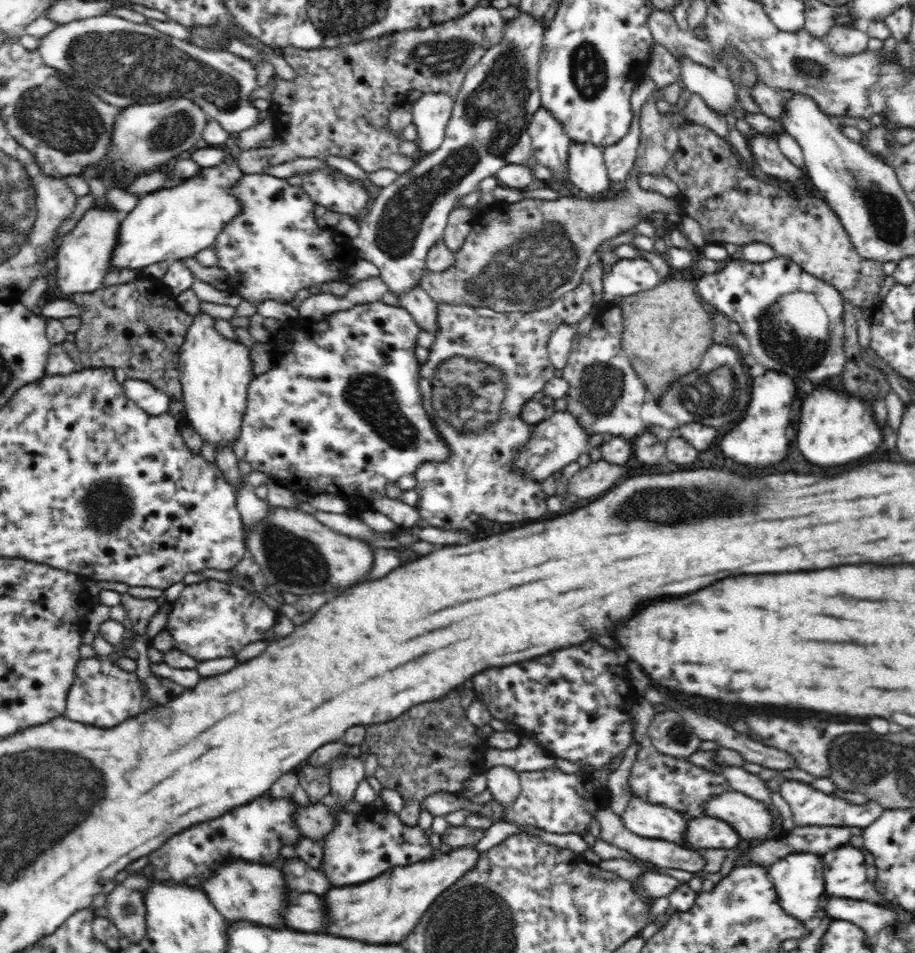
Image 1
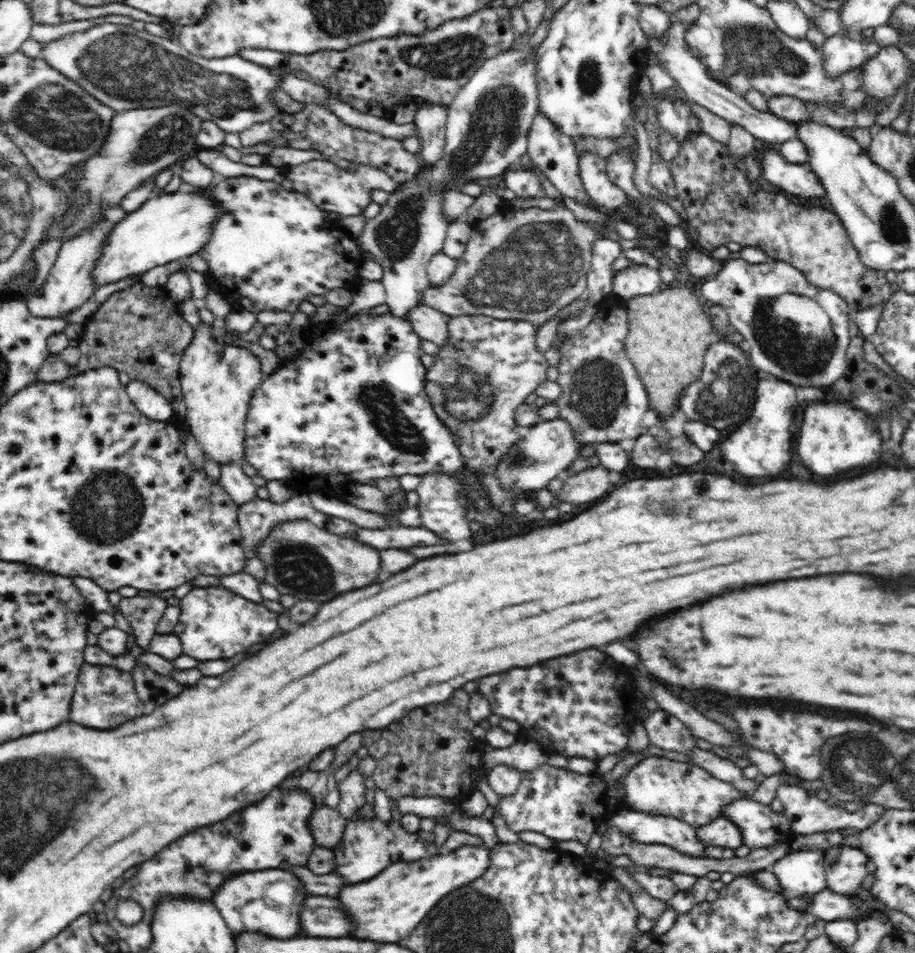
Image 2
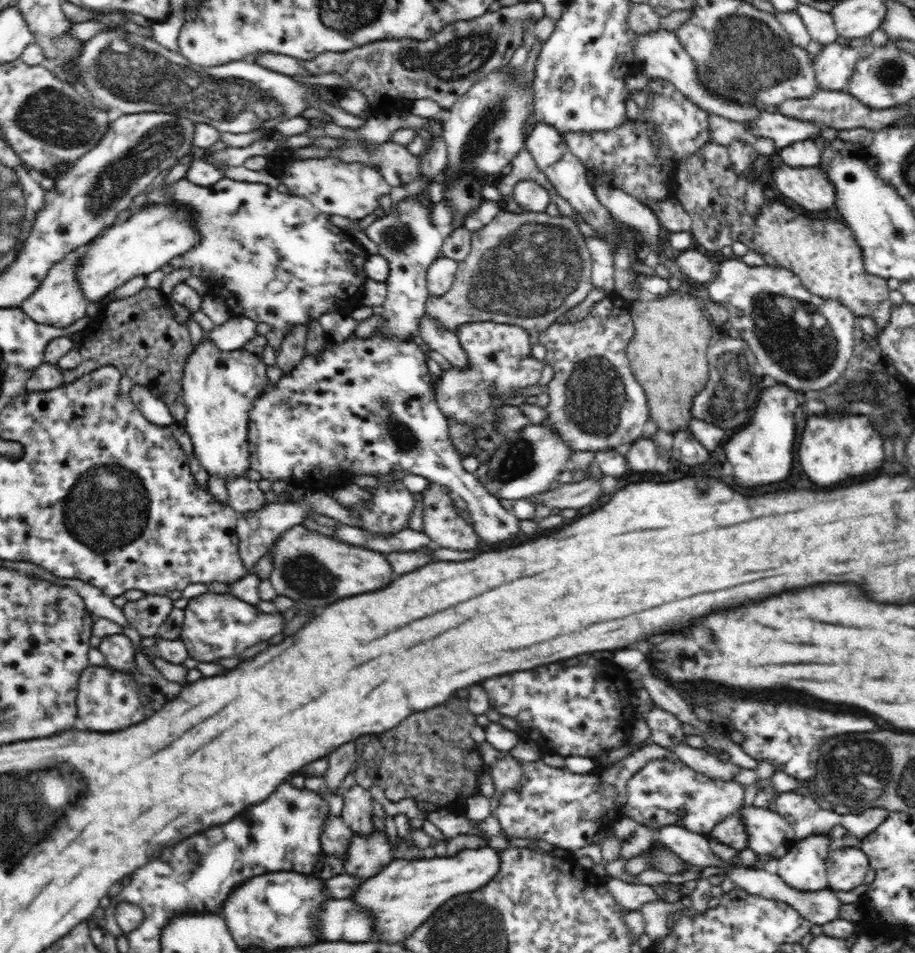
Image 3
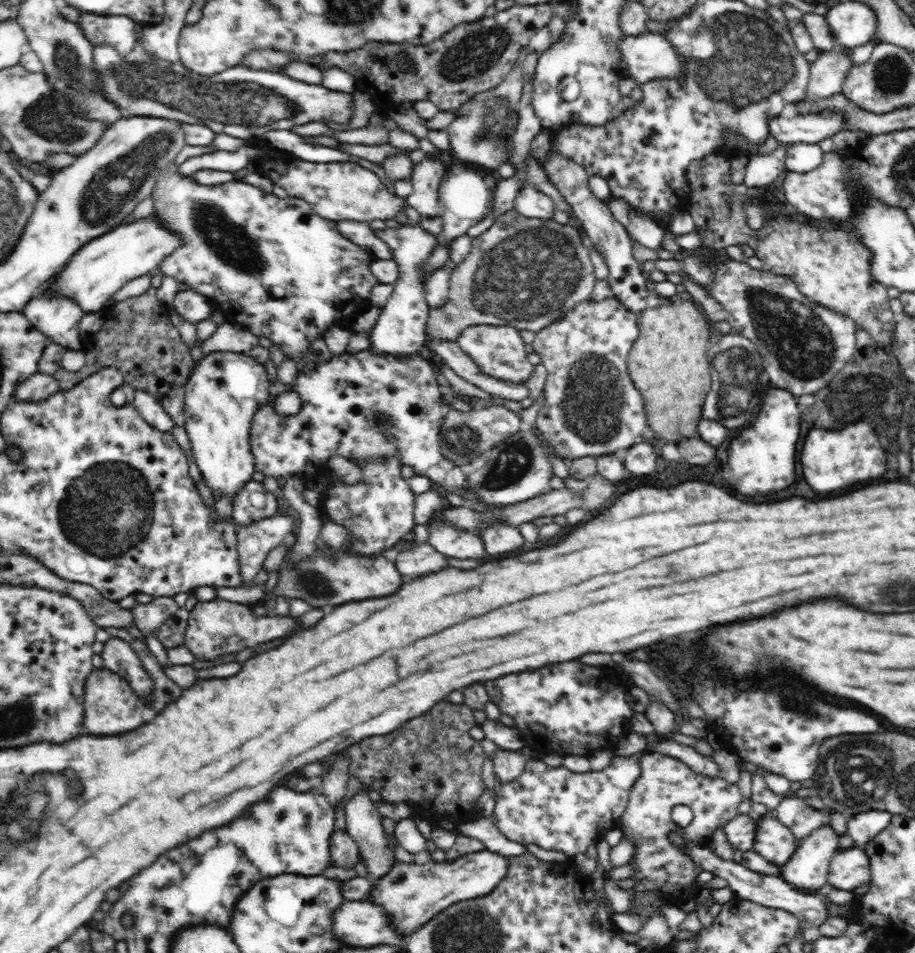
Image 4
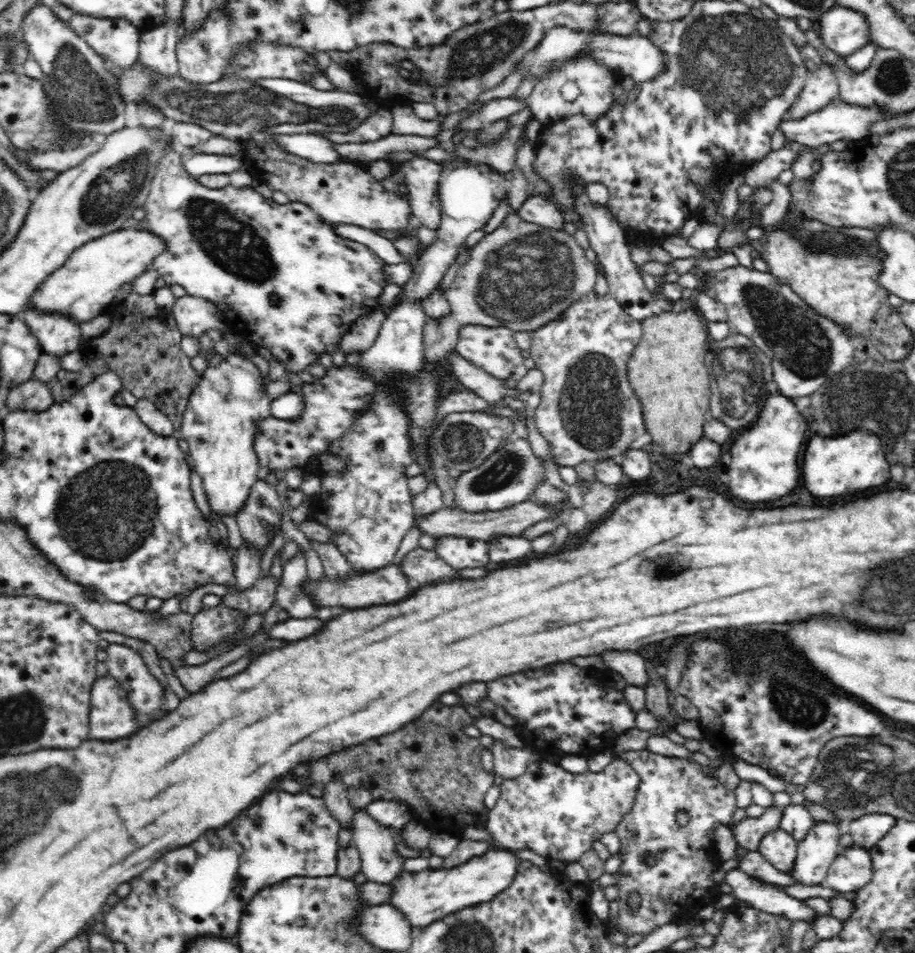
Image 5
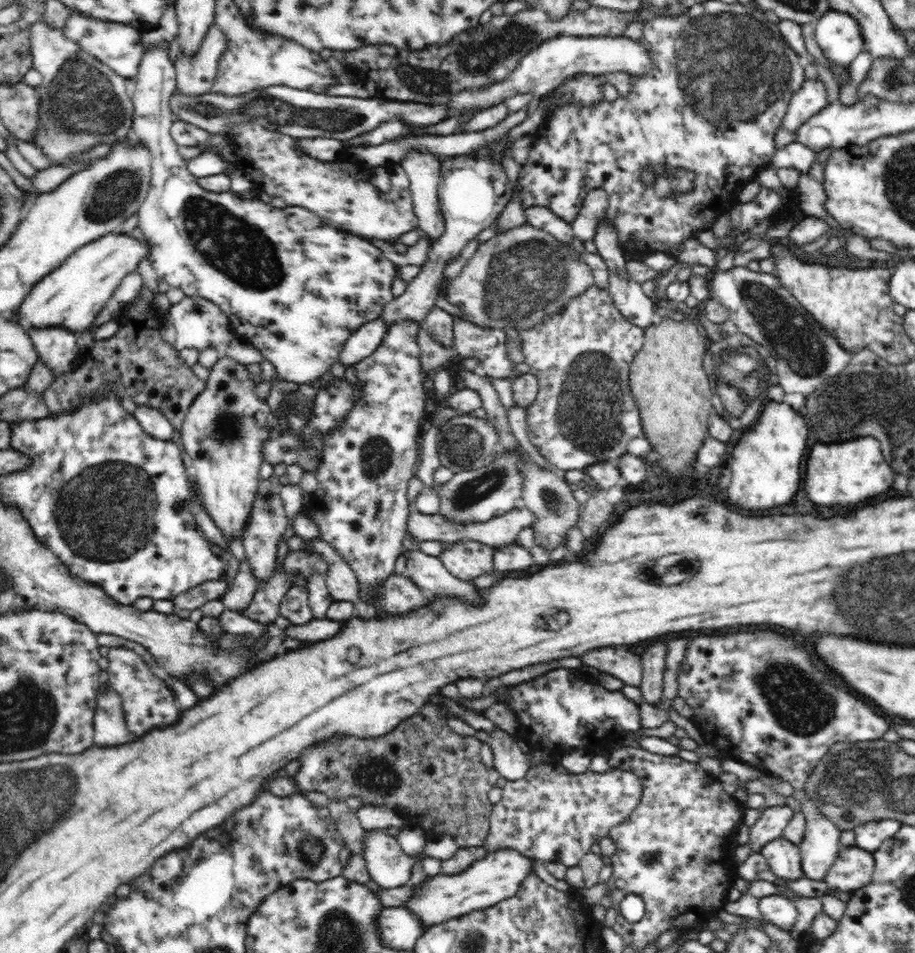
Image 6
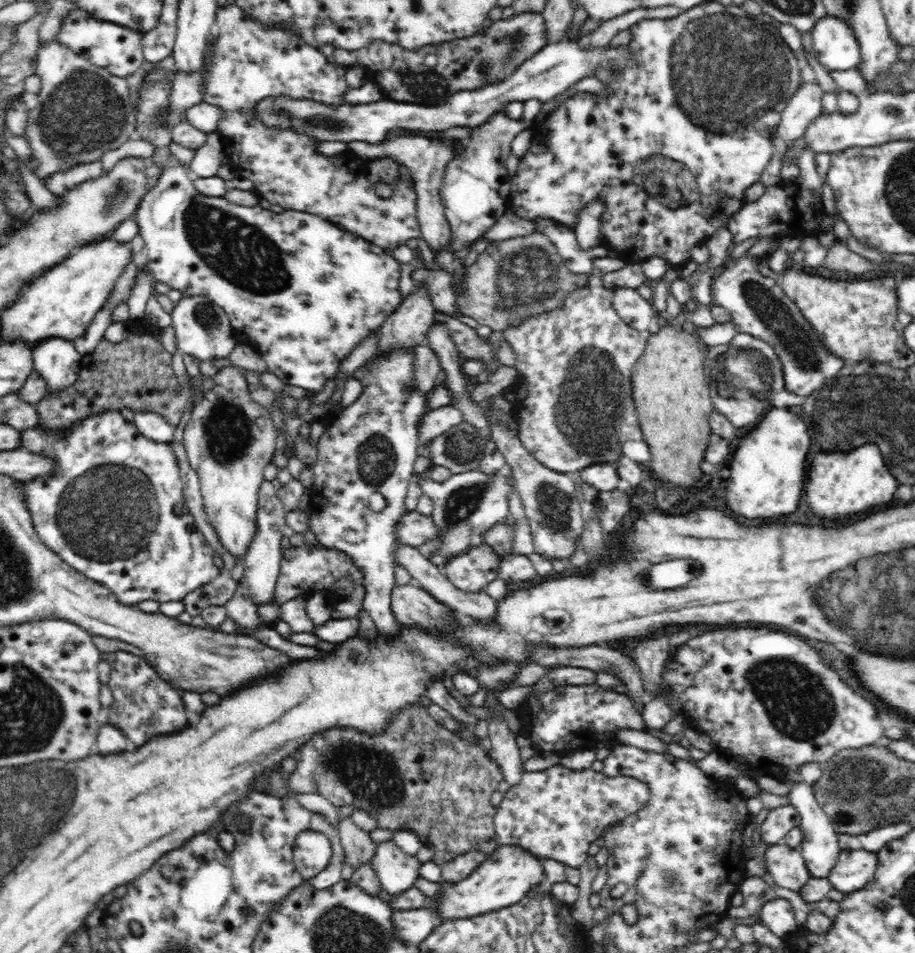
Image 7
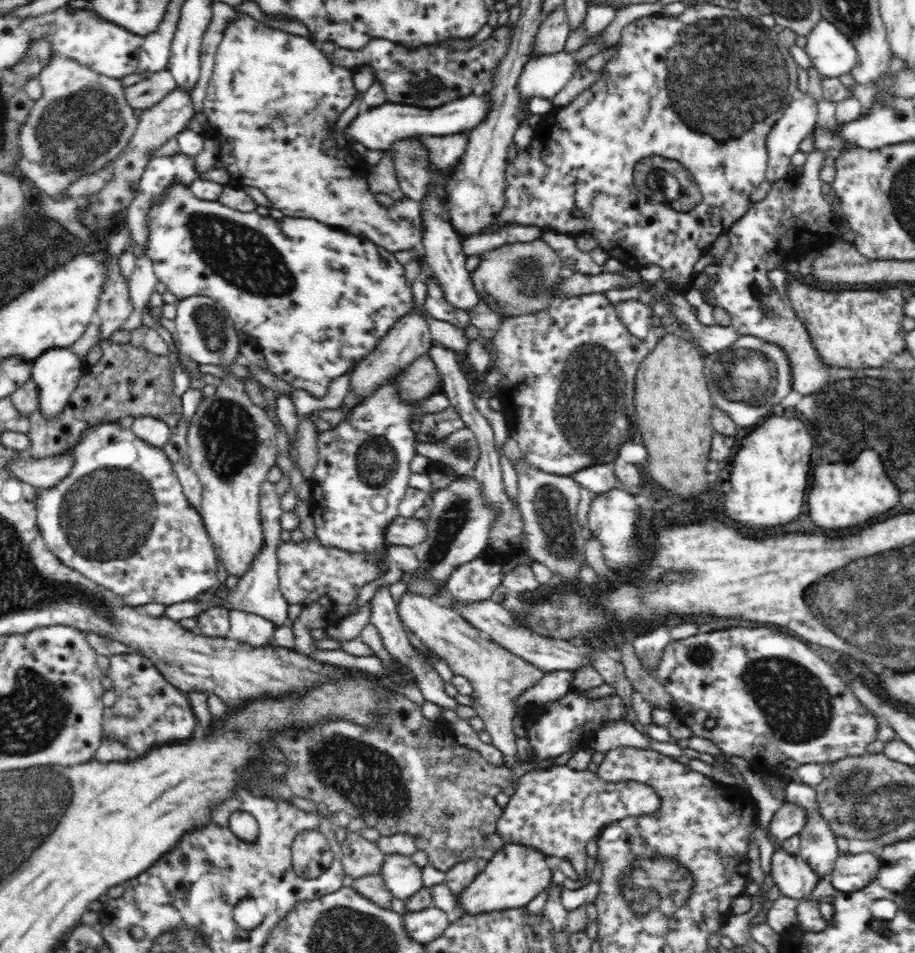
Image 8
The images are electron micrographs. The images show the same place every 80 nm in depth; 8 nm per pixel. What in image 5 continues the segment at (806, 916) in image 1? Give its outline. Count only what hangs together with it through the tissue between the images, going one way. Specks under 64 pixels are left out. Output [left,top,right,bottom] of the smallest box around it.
[789,821,841,886]

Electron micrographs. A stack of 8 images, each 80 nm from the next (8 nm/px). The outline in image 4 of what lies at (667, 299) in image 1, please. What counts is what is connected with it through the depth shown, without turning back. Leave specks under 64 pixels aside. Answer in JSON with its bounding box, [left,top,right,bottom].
[627,299,711,444]

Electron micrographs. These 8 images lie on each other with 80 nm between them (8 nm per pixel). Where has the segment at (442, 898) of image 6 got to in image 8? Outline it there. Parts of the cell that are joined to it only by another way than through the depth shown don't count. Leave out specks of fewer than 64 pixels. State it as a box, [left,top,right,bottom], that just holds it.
[456,844,552,916]

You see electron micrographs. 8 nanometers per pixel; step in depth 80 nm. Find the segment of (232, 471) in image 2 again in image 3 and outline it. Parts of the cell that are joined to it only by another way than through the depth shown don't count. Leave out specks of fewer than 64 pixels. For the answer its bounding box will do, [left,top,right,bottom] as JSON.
[225,475,269,516]

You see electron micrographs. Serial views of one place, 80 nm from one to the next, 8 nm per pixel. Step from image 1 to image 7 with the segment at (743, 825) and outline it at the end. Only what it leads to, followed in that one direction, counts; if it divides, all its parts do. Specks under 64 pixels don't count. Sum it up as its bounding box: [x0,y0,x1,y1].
[765,845,810,893]

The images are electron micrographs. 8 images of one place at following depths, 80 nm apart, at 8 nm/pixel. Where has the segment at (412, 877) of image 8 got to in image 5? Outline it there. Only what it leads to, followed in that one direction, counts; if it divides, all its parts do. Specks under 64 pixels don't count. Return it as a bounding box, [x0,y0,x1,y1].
[350,808,404,884]

